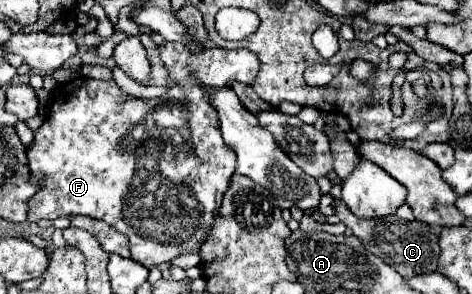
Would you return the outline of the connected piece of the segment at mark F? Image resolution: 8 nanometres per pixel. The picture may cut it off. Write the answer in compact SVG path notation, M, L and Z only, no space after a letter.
M182 43L162 45L160 59L178 91L188 91L188 99L180 99L180 105L170 111L172 127L162 127L158 121L154 123L154 119L158 119L156 111L160 105L156 99L146 101L132 97L124 93L114 79L98 81L76 77L52 91L50 113L40 129L34 131L34 141L28 147L32 179L42 187L42 191L30 199L28 221L38 223L40 219L58 219L62 215L88 215L102 219L130 239L132 259L144 267L170 263L178 255L200 249L200 243L204 243L204 235L208 235L208 227L212 227L218 215L222 195L236 169L236 153L222 139L216 109L212 107L210 95L204 87L230 87L232 81L252 85L260 71L260 59L248 49L228 51L220 47L204 49L200 55L192 55L192 51L188 51Z

